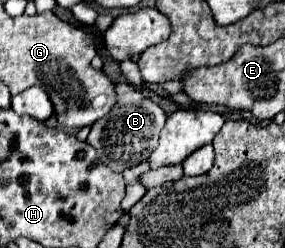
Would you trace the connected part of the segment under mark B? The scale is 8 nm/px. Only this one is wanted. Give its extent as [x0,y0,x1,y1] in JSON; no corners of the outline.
[87,83,167,171]

